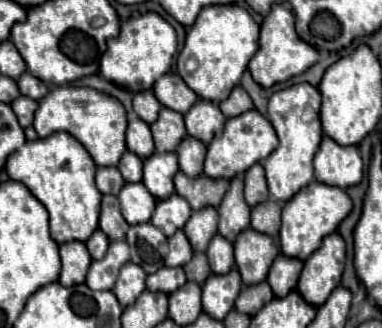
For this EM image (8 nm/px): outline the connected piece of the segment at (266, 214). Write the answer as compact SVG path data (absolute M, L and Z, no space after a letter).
M268 199L252 209L252 229L270 235L272 239L278 237L280 231L280 203L276 199Z

